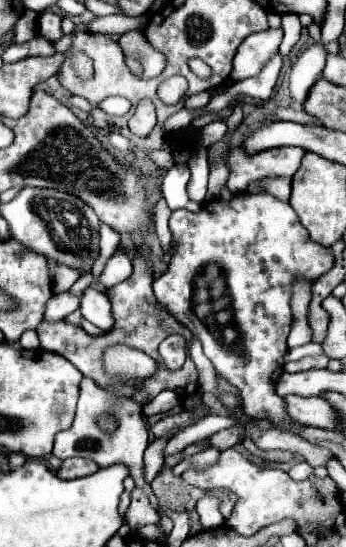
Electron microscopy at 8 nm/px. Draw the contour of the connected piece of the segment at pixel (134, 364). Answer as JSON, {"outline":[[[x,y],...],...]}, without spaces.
{"outline":[[[114,345],[104,353],[104,367],[112,375],[124,375],[128,379],[146,379],[156,373],[154,359],[126,345]]]}

